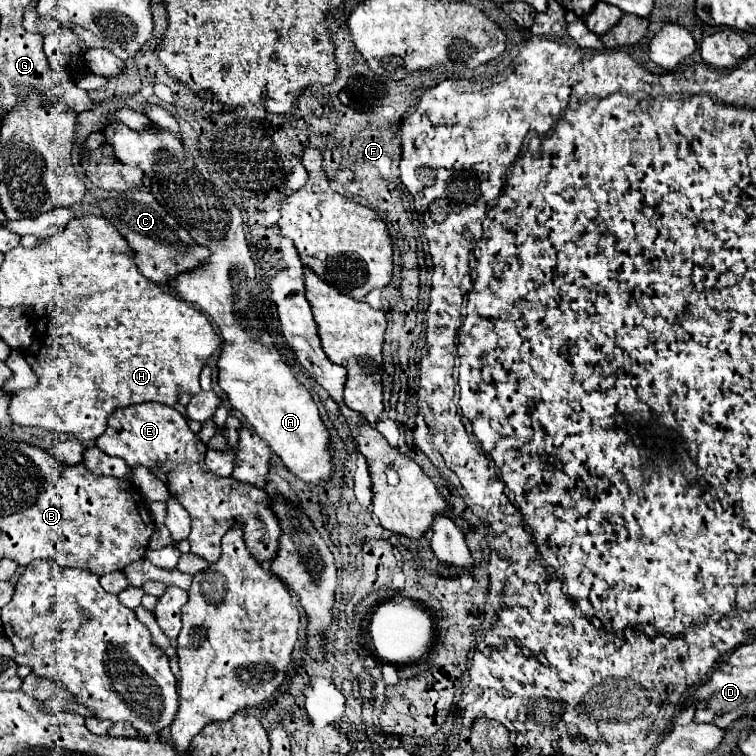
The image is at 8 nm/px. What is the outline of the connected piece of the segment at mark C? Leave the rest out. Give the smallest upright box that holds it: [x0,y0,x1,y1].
[84,182,210,290]

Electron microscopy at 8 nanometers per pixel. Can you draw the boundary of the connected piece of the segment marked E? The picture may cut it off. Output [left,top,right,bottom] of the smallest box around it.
[96,402,282,566]

